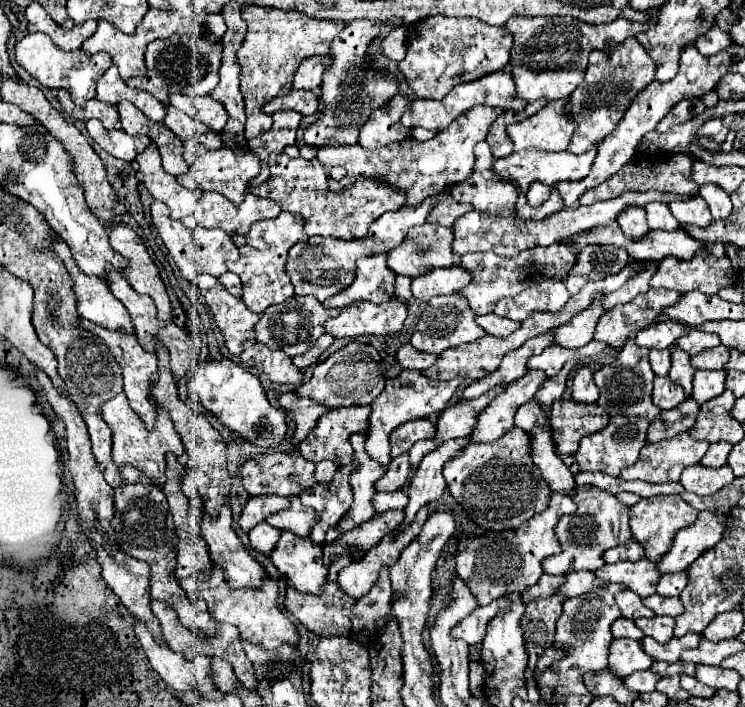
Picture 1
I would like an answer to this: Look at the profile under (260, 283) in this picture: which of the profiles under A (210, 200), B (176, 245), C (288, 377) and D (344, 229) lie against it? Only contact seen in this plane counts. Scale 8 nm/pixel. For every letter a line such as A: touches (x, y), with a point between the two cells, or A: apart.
A: touches (255, 222)
B: touches (238, 253)
C: apart
D: touches (302, 220)

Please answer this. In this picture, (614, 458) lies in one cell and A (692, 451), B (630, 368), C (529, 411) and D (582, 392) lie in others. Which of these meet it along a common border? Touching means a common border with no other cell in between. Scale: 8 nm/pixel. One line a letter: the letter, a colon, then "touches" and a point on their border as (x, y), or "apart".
A: touches (635, 462)
B: touches (631, 416)
C: apart
D: apart

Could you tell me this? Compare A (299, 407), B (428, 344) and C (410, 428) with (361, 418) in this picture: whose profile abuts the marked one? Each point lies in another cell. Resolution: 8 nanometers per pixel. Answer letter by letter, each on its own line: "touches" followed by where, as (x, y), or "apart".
A: touches (313, 428)
B: apart
C: apart

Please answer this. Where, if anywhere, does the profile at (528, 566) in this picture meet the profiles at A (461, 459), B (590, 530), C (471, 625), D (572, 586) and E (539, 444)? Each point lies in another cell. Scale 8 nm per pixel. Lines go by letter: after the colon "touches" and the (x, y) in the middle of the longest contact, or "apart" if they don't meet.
A: touches (526, 521)
B: touches (556, 535)
C: touches (490, 601)
D: apart
E: touches (561, 493)

